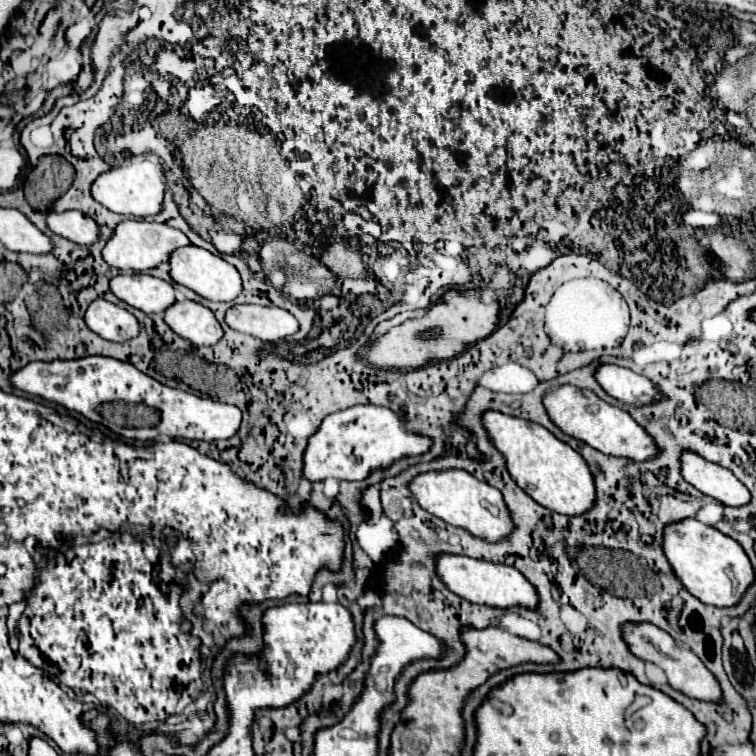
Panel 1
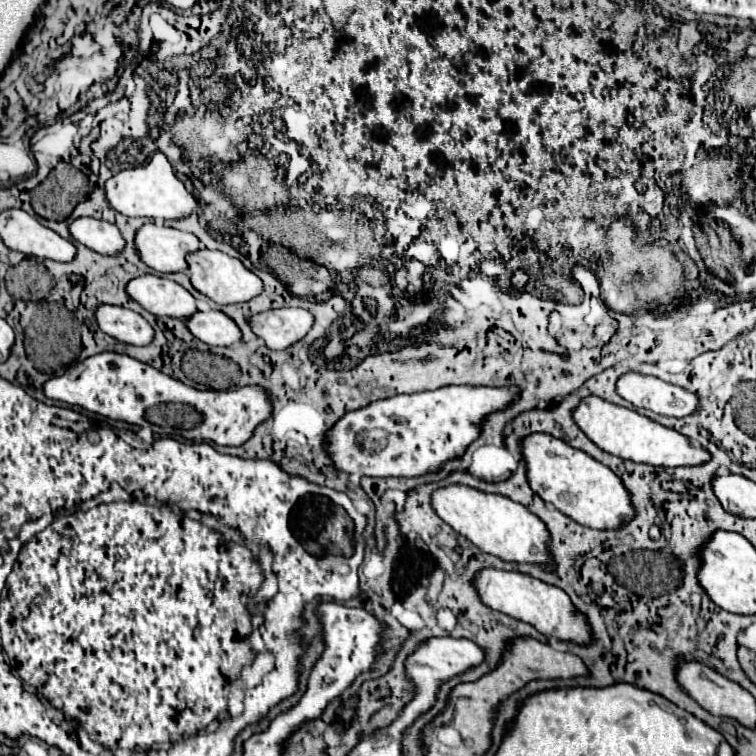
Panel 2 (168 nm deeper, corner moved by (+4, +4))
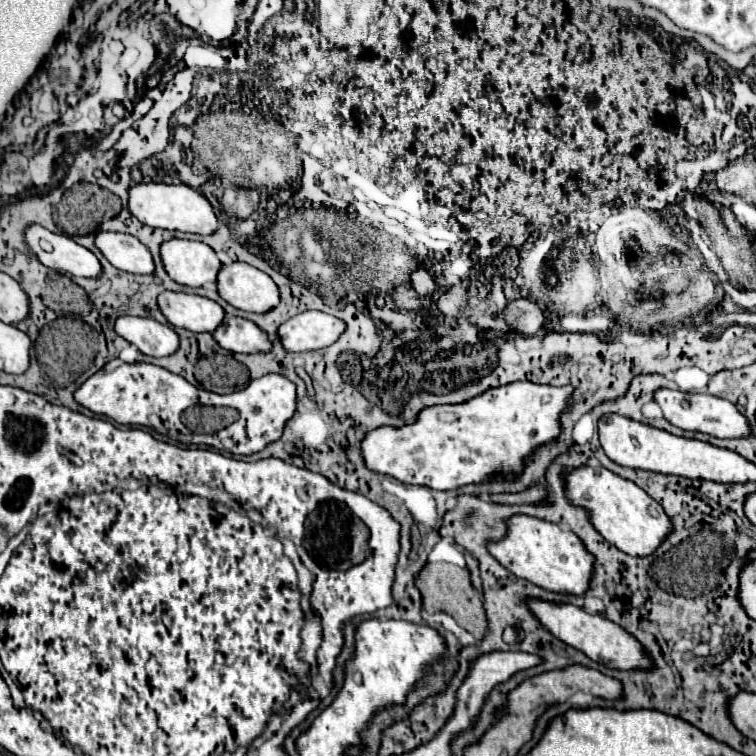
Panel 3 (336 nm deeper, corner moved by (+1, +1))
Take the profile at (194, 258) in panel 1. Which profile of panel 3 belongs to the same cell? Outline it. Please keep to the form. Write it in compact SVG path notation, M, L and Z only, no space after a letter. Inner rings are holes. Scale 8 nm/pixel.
M246 262L222 264L216 288L228 304L246 312L268 312L280 302L274 280Z

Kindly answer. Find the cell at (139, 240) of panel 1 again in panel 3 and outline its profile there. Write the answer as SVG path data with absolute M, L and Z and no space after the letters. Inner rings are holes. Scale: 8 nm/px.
M170 238L160 244L160 256L164 270L178 284L196 288L206 282L216 282L220 260L204 242Z

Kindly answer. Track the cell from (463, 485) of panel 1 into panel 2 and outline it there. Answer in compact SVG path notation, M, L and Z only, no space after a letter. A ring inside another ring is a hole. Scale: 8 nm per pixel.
M451 485L433 493L433 509L447 525L467 537L483 553L495 555L503 561L535 563L541 565L545 571L555 571L555 565L551 565L549 557L551 533L547 531L545 523L523 505L503 495L483 493L465 485Z

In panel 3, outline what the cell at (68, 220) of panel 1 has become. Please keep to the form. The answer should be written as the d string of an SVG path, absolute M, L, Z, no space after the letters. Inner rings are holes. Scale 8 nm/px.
M98 230L94 234L94 244L106 256L106 260L118 270L124 270L130 274L152 274L154 272L154 262L152 262L150 252L138 238L130 234Z

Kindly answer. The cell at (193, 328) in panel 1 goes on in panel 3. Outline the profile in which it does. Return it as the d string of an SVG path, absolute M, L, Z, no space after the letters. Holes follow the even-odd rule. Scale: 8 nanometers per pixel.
M226 316L222 324L212 332L216 344L220 344L228 352L268 352L270 340L268 336L250 320Z

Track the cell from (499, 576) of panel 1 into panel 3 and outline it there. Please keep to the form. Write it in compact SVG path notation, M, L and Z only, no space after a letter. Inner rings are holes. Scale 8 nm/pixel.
M528 596L526 600L528 610L538 618L538 622L558 640L562 640L564 644L584 652L590 660L600 662L608 668L616 668L616 670L630 670L630 668L650 668L650 660L640 652L640 644L636 644L636 640L624 632L618 624L610 622L604 616L592 616L588 612L584 612L582 608L574 606L574 604L558 604L552 600L542 600L542 598L532 598Z

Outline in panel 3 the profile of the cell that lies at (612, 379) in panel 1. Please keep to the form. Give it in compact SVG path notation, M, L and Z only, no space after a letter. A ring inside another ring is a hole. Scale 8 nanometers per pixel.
M658 388L654 390L654 402L662 408L664 418L684 430L696 430L696 432L706 432L718 438L740 438L748 436L748 420L728 402L710 394L690 394L690 392L680 392L680 390L670 390L670 388Z

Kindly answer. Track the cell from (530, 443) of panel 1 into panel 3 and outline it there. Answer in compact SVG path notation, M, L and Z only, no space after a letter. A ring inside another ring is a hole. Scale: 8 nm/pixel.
M590 466L572 468L564 472L562 480L564 480L564 494L568 502L578 508L584 508L598 534L602 534L610 544L614 544L618 550L630 556L652 554L672 530L668 516L664 514L658 502L654 502L632 480L620 478L608 468L600 468L600 470L594 470Z

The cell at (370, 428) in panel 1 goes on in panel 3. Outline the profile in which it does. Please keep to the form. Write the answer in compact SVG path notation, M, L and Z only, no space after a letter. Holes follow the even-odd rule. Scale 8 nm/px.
M512 382L498 388L488 388L482 394L460 402L460 404L436 404L422 408L414 422L404 426L378 426L360 442L362 458L368 470L392 476L404 484L428 486L434 490L454 490L464 484L484 482L488 476L506 472L518 474L522 472L522 460L536 448L538 444L550 442L560 434L558 414L566 408L570 400L572 388L556 388L542 386L534 382Z

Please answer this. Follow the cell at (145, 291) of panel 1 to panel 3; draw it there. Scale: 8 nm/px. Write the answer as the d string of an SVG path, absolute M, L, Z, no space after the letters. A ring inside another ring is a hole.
M164 290L158 294L158 308L172 326L190 332L212 332L224 320L224 310L216 302L196 294Z

